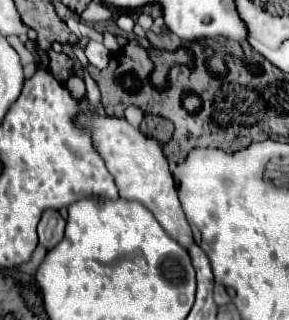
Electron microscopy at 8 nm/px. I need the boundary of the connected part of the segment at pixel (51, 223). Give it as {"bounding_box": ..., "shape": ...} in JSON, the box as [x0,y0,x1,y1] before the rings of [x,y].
{"bounding_box":[37,211,65,251],"shape":[[[45,211],[41,221],[39,221],[39,227],[37,227],[39,243],[47,251],[51,251],[63,239],[63,229],[65,229],[63,217],[57,211]]]}

